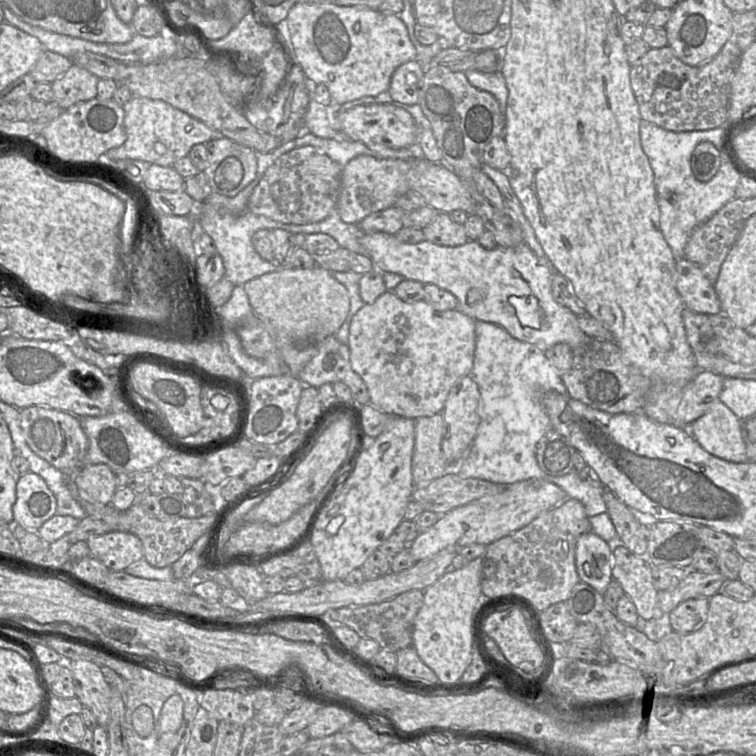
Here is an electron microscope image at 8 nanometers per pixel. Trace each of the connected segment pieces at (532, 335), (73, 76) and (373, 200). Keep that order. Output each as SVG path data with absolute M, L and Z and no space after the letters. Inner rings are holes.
M369 232L361 238L361 245L375 269L447 290L457 298L457 309L462 313L475 321L498 325L513 338L533 344L543 352L558 343L565 343L573 350L588 340L597 340L583 333L578 325L578 317L555 301L552 294L553 274L526 243L513 248L496 247L487 250L477 240L468 240L460 246L440 246L428 240L404 243L385 232ZM510 296L537 298L542 310L539 329L520 324L514 307L508 301Z
M72 64L68 71L52 83L53 101L63 109L97 96L99 78L85 68Z
M359 155L341 170L341 188L337 210L345 223L359 224L366 216L394 206L396 200L409 190L406 176L409 161L399 158L376 158Z

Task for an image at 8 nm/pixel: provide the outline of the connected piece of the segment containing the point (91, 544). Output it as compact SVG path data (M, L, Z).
M111 531L86 540L90 555L110 571L124 571L144 558L141 540L129 532Z

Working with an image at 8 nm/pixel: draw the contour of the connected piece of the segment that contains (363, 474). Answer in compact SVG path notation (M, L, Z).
M397 416L389 418L385 430L378 437L367 437L353 475L342 490L325 505L311 534L311 544L321 567L323 581L344 581L352 570L362 567L368 557L395 533L404 520L406 507L415 488L412 475L414 440L415 420Z

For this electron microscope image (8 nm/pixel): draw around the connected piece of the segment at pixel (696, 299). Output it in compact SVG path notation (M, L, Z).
M686 258L676 261L676 287L685 308L706 315L721 313L714 285Z

